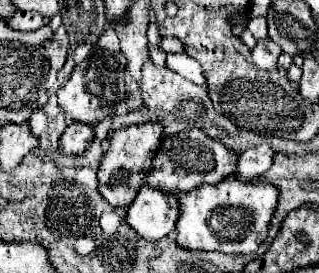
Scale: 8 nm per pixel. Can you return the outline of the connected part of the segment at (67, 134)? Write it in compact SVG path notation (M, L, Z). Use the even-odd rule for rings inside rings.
M73 122L65 128L61 140L59 140L59 152L69 156L69 154L83 154L87 150L87 146L93 142L95 132L93 126L89 124L79 124Z

